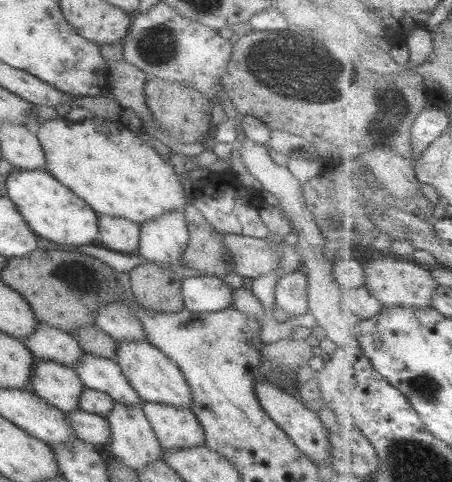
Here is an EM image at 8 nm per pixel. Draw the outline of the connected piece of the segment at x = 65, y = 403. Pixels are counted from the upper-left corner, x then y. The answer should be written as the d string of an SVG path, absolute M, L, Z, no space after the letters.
M35 358L35 360L32 360L30 371L32 371L32 374L30 374L30 380L28 380L28 388L34 394L63 413L78 409L78 396L85 386L82 385L82 381L78 379L78 374L72 367L59 362L52 362L52 360L44 360L44 358Z

